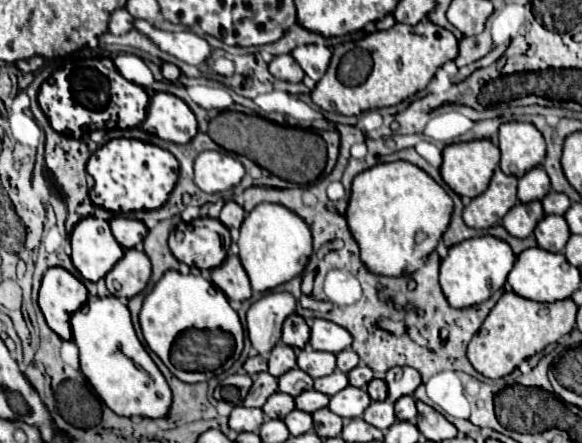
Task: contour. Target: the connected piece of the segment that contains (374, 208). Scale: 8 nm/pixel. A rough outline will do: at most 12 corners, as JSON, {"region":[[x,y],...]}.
{"region":[[418,166],[354,178],[346,220],[372,274],[436,250],[452,198]]}

